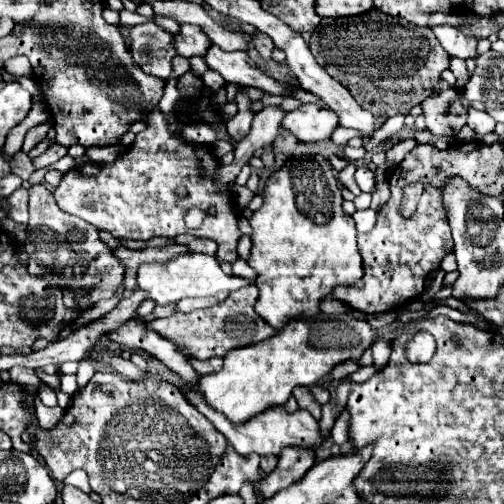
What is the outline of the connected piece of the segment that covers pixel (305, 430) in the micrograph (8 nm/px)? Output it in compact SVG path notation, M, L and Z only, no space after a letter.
M190 391L188 393L188 401L202 415L206 415L216 425L218 431L222 431L226 435L226 439L230 441L230 445L242 457L248 457L250 453L258 453L260 457L264 457L264 455L276 455L278 457L284 447L304 447L304 449L318 451L324 445L324 437L322 437L320 425L318 425L318 421L306 409L298 409L296 413L286 413L284 407L276 407L276 409L268 409L268 413L262 413L262 417L254 417L252 421L248 421L248 425L232 425L222 413L216 413L212 407L208 407L206 401L198 397L198 393Z

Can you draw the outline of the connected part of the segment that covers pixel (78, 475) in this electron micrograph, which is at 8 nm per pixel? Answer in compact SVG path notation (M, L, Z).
M72 471L66 479L64 485L74 485L78 489L82 489L84 493L90 493L90 485L88 485L88 475L84 471Z

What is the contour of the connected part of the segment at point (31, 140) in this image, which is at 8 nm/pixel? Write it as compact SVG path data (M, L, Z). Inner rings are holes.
M42 123L42 125L32 127L32 129L26 133L26 139L24 139L24 147L22 147L22 151L28 153L34 145L38 145L38 143L46 137L48 129L50 129L50 123Z

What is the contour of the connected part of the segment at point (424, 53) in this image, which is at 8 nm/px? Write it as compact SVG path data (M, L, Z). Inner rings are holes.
M368 11L358 17L322 19L310 37L310 51L318 65L322 65L330 77L340 81L362 109L388 119L396 113L408 113L414 105L420 105L426 97L430 97L434 93L434 85L440 81L440 73L448 67L448 53L444 53L428 27L402 27L404 23L406 21L378 11ZM404 33L416 35L416 43L402 43L406 41L402 39L406 37Z

